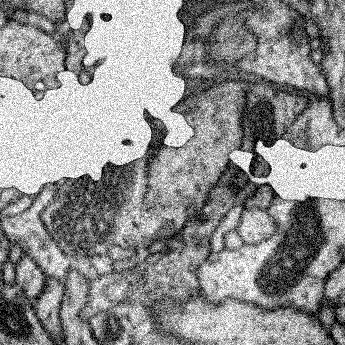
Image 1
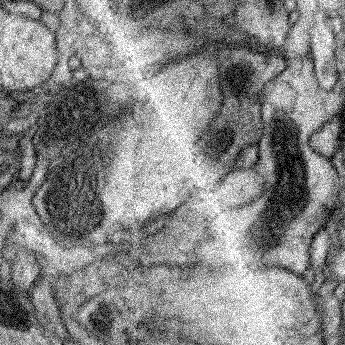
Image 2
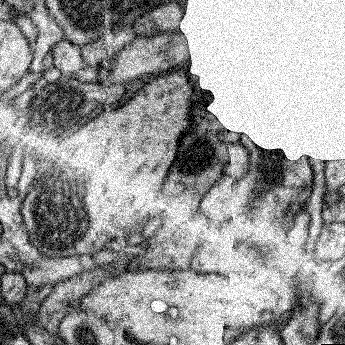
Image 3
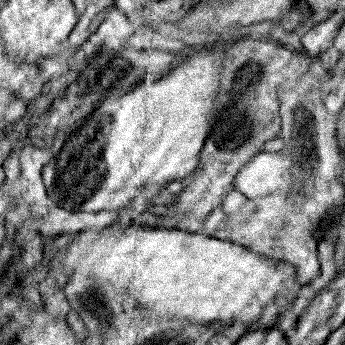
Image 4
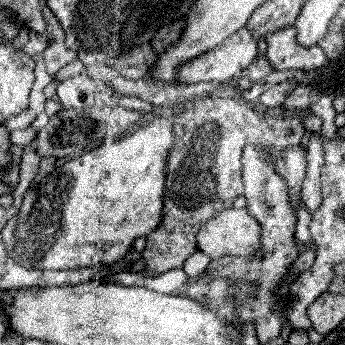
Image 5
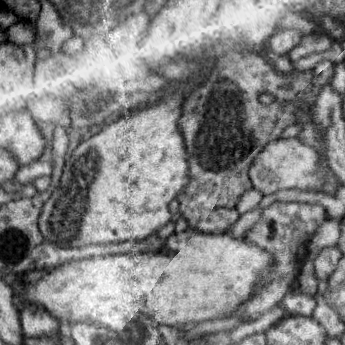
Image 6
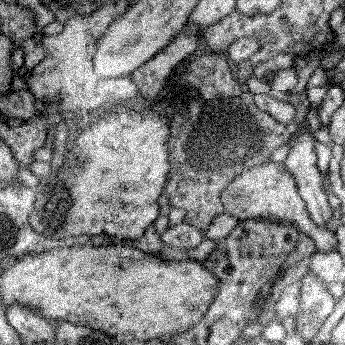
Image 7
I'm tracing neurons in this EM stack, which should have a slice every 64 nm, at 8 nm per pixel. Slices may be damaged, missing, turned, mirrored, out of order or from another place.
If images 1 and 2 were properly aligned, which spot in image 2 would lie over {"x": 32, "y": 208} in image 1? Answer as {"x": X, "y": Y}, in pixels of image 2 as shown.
{"x": 24, "y": 193}

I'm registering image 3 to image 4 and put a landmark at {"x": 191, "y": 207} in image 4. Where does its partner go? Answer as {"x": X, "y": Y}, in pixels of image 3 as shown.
{"x": 175, "y": 242}

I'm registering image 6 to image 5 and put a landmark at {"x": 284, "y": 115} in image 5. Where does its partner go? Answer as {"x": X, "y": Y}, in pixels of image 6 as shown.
{"x": 298, "y": 62}

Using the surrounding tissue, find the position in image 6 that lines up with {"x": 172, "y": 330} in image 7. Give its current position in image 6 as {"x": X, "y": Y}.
{"x": 209, "y": 311}

